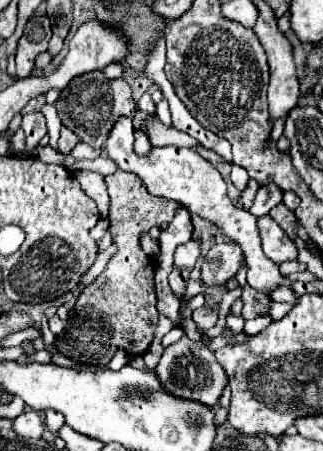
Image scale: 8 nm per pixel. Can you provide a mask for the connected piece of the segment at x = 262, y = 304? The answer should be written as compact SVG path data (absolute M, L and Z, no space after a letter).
M246 267L236 275L236 281L240 283L242 287L242 301L244 301L244 307L242 307L242 317L244 319L254 319L258 315L268 315L270 311L270 305L272 305L272 299L260 291L254 291L248 283L246 283Z

